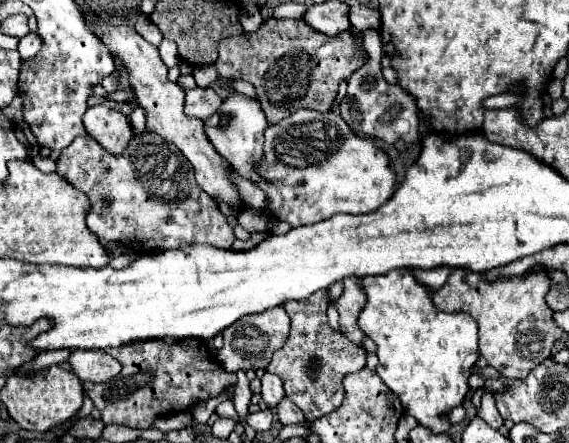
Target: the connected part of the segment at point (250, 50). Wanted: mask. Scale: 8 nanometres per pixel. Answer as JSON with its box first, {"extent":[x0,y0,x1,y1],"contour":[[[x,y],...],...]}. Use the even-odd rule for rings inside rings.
{"extent":[215,21,363,123],"contour":[[[265,21],[263,27],[255,33],[241,33],[237,37],[227,37],[219,45],[219,59],[215,61],[215,69],[219,77],[225,79],[243,79],[251,83],[257,91],[257,99],[269,123],[277,123],[297,109],[313,109],[313,111],[329,111],[337,97],[337,87],[343,79],[349,79],[359,67],[363,67],[363,57],[355,49],[353,37],[349,31],[339,33],[337,37],[327,37],[317,33],[305,25],[305,21]]]}

